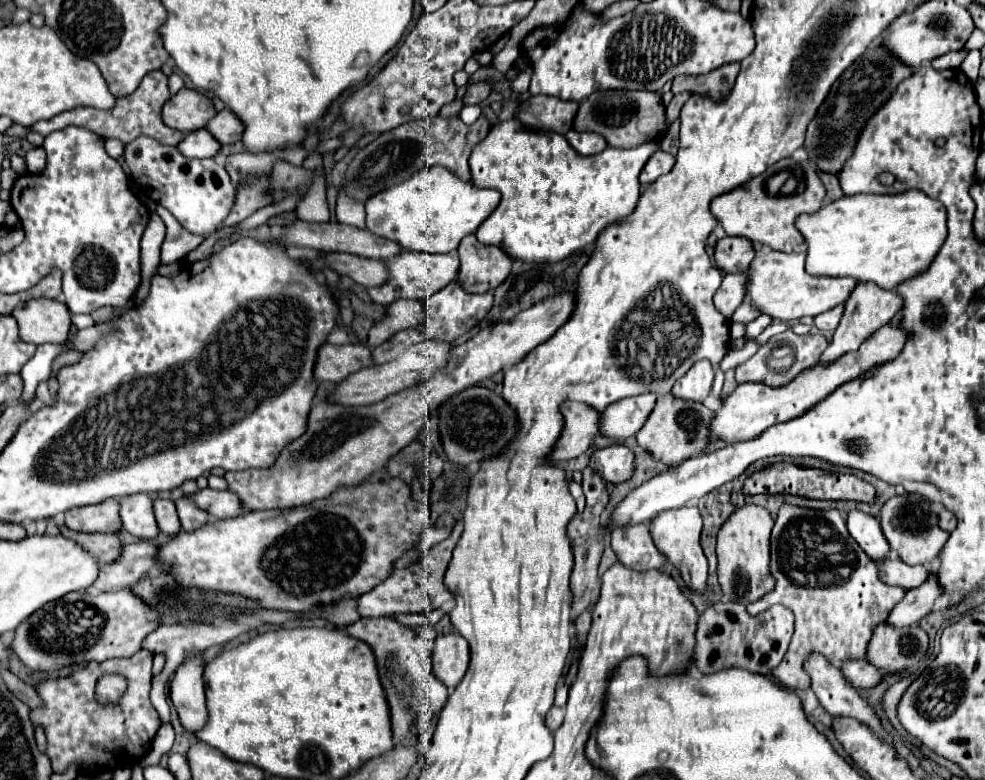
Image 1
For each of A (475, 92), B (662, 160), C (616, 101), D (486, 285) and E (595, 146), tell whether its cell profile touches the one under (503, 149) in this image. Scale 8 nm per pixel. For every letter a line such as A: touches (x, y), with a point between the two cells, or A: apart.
A: apart
B: touches (644, 166)
C: touches (632, 146)
D: touches (494, 245)
E: touches (579, 152)

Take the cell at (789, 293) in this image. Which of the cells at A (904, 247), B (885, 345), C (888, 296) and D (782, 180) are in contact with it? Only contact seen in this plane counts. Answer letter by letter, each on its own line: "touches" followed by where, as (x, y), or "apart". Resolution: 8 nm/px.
A: touches (824, 275)
B: apart
C: touches (850, 293)
D: touches (781, 251)

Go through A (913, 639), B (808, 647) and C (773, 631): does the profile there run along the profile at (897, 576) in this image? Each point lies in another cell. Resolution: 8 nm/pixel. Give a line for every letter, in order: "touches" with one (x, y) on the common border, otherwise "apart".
A: apart
B: touches (885, 582)
C: apart

